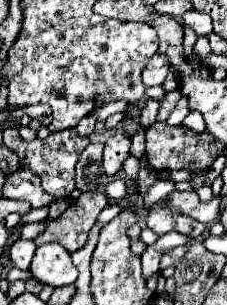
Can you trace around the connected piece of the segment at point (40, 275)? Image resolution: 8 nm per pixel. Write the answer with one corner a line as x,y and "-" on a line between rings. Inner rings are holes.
42,244
30,264
32,278
48,286
68,286
78,278
78,270
70,260
70,254
60,244

